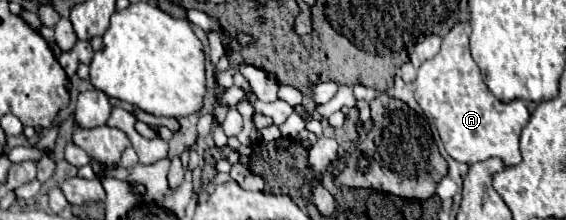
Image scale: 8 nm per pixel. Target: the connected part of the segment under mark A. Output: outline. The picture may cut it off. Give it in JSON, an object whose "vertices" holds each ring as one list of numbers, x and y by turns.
{"vertices":[[470,22,454,24,454,28,442,38,440,52,434,58,422,62,414,82,416,100,426,118,434,120,444,148,454,160,474,164,496,156,506,166,514,166,520,162,518,138,522,126,530,118,530,112,522,100,500,102,494,94,490,94,476,62,470,56,470,32]]}

